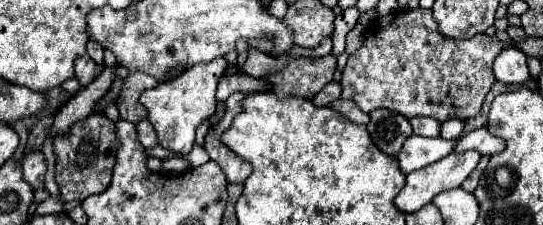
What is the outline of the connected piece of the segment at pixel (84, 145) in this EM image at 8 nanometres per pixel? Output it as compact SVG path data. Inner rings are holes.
M92 113L84 121L76 121L76 125L72 125L66 135L54 137L56 171L58 171L56 181L60 185L60 197L64 201L86 199L90 195L106 191L106 187L110 185L112 171L116 165L116 151L120 147L114 125L116 123L112 119L108 119L104 113ZM76 175L78 175L78 179L72 179Z

